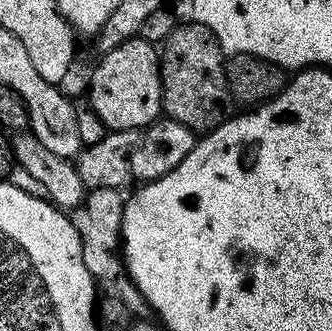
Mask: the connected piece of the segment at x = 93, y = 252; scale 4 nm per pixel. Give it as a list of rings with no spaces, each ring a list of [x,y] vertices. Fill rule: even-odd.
[[[97,186],[86,196],[82,204],[75,208],[70,215],[75,231],[82,245],[82,261],[88,276],[94,280],[99,292],[106,299],[118,300],[131,312],[147,312],[149,305],[141,291],[129,278],[123,258],[120,256],[120,238],[122,217],[124,216],[125,196],[115,186]]]

